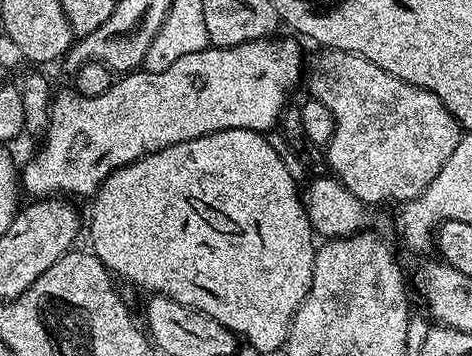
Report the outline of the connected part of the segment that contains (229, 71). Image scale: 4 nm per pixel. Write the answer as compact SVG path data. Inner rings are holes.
M282 34L273 38L244 42L231 48L207 46L196 54L184 54L177 62L172 62L168 70L148 72L135 70L115 79L104 94L95 96L53 97L50 106L50 123L41 141L42 149L31 158L20 172L20 184L23 189L35 192L34 196L46 198L51 194L93 197L103 180L107 180L118 168L128 166L153 152L200 138L220 130L243 128L253 132L269 133L269 128L279 123L287 107L286 99L294 87L299 87L304 76L304 56L299 41L285 40Z

